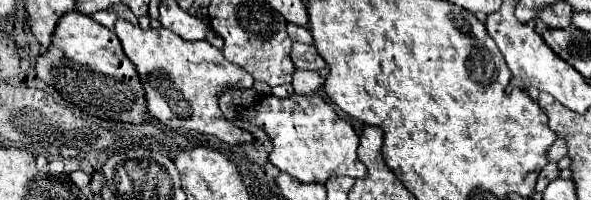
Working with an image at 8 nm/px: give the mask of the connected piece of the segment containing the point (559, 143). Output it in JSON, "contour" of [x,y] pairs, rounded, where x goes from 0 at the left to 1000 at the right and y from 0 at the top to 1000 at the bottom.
{"contour":[[[942,695],[929,740],[926,760],[926,795],[929,805],[936,805],[936,815],[942,815],[946,795],[953,795],[959,775],[959,725],[953,715],[951,695]]]}

